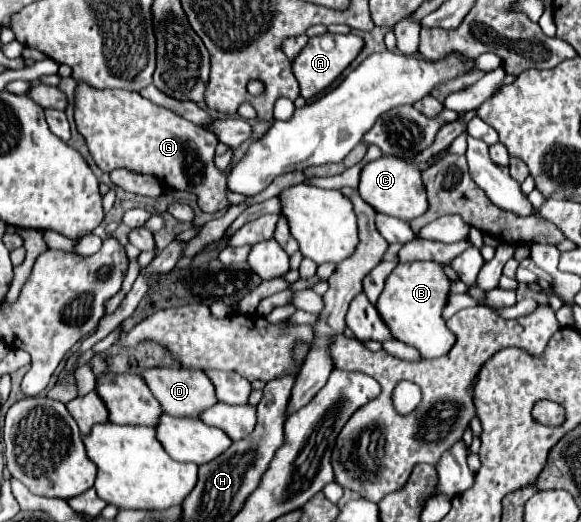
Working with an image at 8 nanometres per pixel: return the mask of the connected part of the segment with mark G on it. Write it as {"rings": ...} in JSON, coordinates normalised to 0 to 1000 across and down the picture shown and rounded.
{"rings":[[[136,155],[129,167],[129,239],[177,331],[222,324],[270,339],[284,358],[336,370],[343,397],[356,408],[373,408],[394,393],[387,377],[391,335],[367,308],[377,266],[298,213],[256,197],[239,178],[219,170],[164,170]]]}

